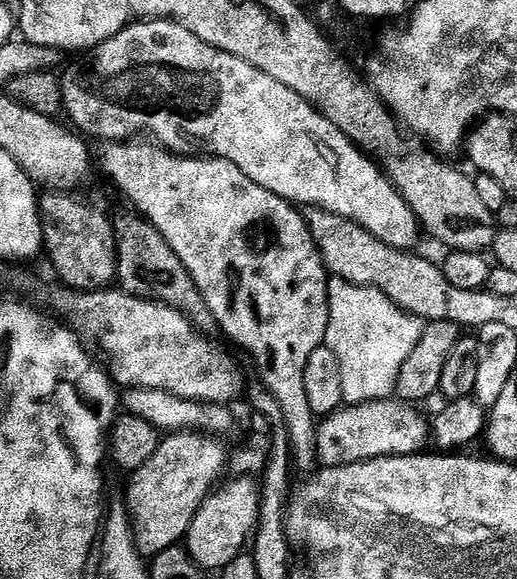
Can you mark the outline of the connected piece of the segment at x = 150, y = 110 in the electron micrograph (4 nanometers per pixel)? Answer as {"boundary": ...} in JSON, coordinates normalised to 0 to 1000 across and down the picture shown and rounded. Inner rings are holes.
{"boundary":[[[319,35],[253,36],[251,43],[240,47],[230,59],[217,62],[207,73],[195,73],[164,97],[153,100],[159,102],[145,114],[132,116],[128,130],[122,126],[116,140],[126,202],[135,202],[145,211],[141,216],[161,233],[176,231],[182,238],[199,238],[205,249],[236,249],[246,242],[265,240],[259,238],[265,231],[292,231],[300,238],[292,240],[311,257],[327,264],[346,269],[431,273],[449,283],[456,283],[456,290],[464,290],[464,297],[472,297],[472,304],[480,304],[480,311],[495,311],[495,318],[503,318],[503,325],[518,325],[518,332],[542,339],[551,349],[571,351],[584,359],[609,356],[627,366],[665,373],[673,382],[702,390],[714,404],[727,408],[743,421],[750,421],[768,432],[793,435],[807,427],[801,423],[809,418],[809,404],[812,406],[812,385],[797,366],[793,354],[779,345],[778,337],[770,333],[768,323],[762,321],[752,306],[741,295],[737,301],[700,268],[706,264],[677,244],[677,237],[665,228],[658,228],[658,221],[650,221],[650,214],[642,214],[642,207],[634,207],[619,192],[607,188],[596,173],[588,173],[573,159],[565,159],[565,152],[557,152],[557,145],[542,145],[542,138],[526,138],[526,131],[518,131],[518,124],[503,124],[503,117],[495,117],[441,90],[410,83],[410,76],[395,76],[395,69],[387,69],[387,62],[371,62],[371,55],[364,55],[364,48]]]}

